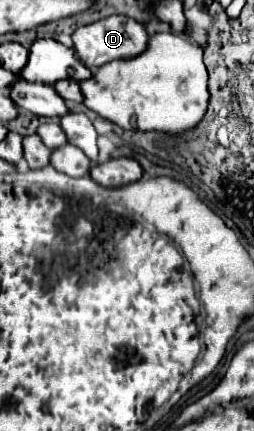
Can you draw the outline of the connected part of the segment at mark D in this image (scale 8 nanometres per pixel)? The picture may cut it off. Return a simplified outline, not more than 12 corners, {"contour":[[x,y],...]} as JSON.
{"contour":[[109,16],[73,32],[87,68],[129,60],[147,48],[145,26]]}

